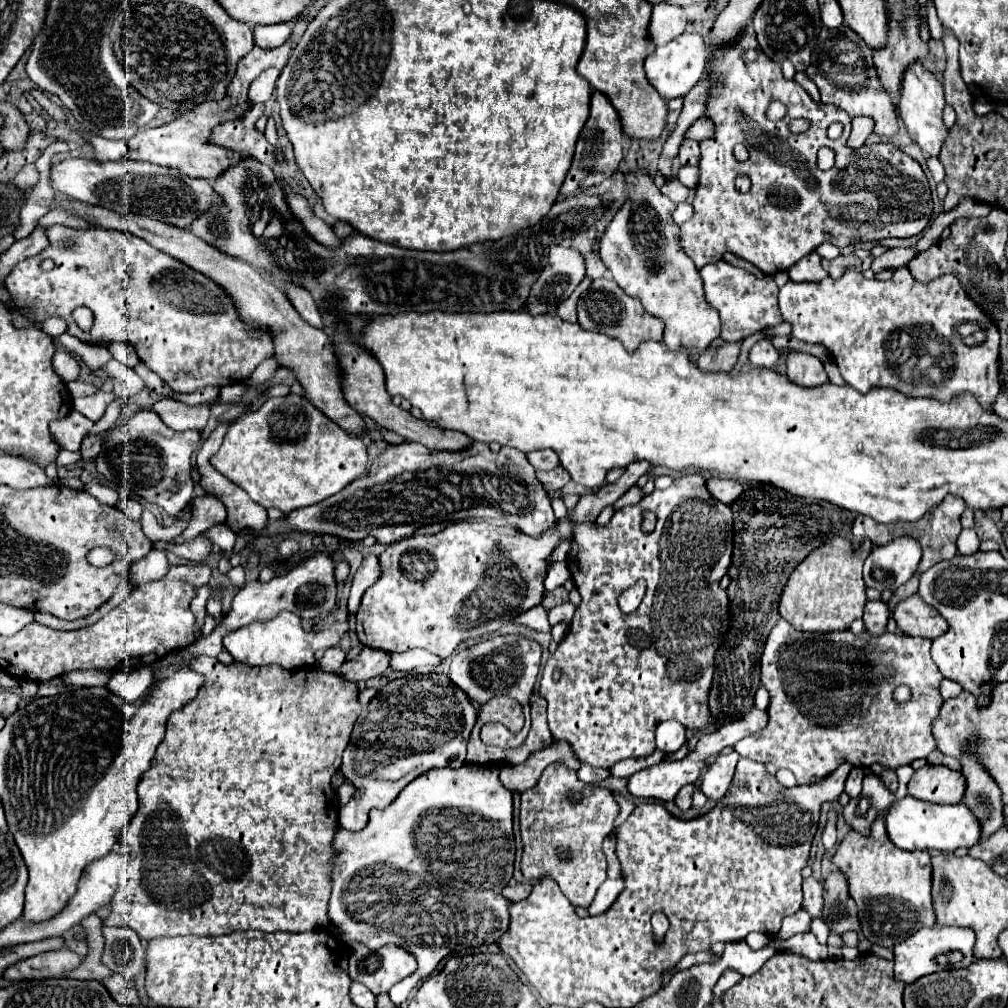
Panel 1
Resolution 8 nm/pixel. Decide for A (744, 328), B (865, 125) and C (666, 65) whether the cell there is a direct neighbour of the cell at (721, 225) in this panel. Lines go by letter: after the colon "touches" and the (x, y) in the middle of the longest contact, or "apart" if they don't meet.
A: touches (710, 263)
B: touches (849, 136)
C: touches (708, 65)

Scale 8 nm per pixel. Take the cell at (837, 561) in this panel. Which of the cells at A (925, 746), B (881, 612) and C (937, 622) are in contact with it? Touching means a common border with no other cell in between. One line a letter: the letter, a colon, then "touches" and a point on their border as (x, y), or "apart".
A: touches (810, 631)
B: touches (863, 608)
C: apart

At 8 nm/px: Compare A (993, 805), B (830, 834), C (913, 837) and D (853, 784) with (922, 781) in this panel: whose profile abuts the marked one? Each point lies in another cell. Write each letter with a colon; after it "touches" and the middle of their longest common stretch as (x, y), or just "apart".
A: touches (965, 785)
B: apart
C: touches (932, 802)
D: apart

